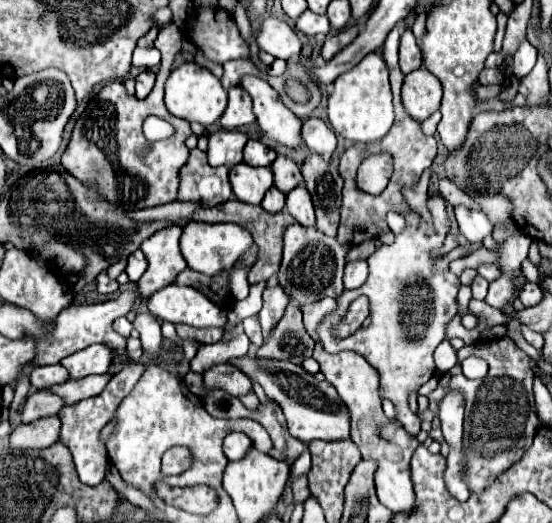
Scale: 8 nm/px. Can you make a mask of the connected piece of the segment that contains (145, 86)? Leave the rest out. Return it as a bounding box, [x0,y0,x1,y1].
[135,70,155,98]

